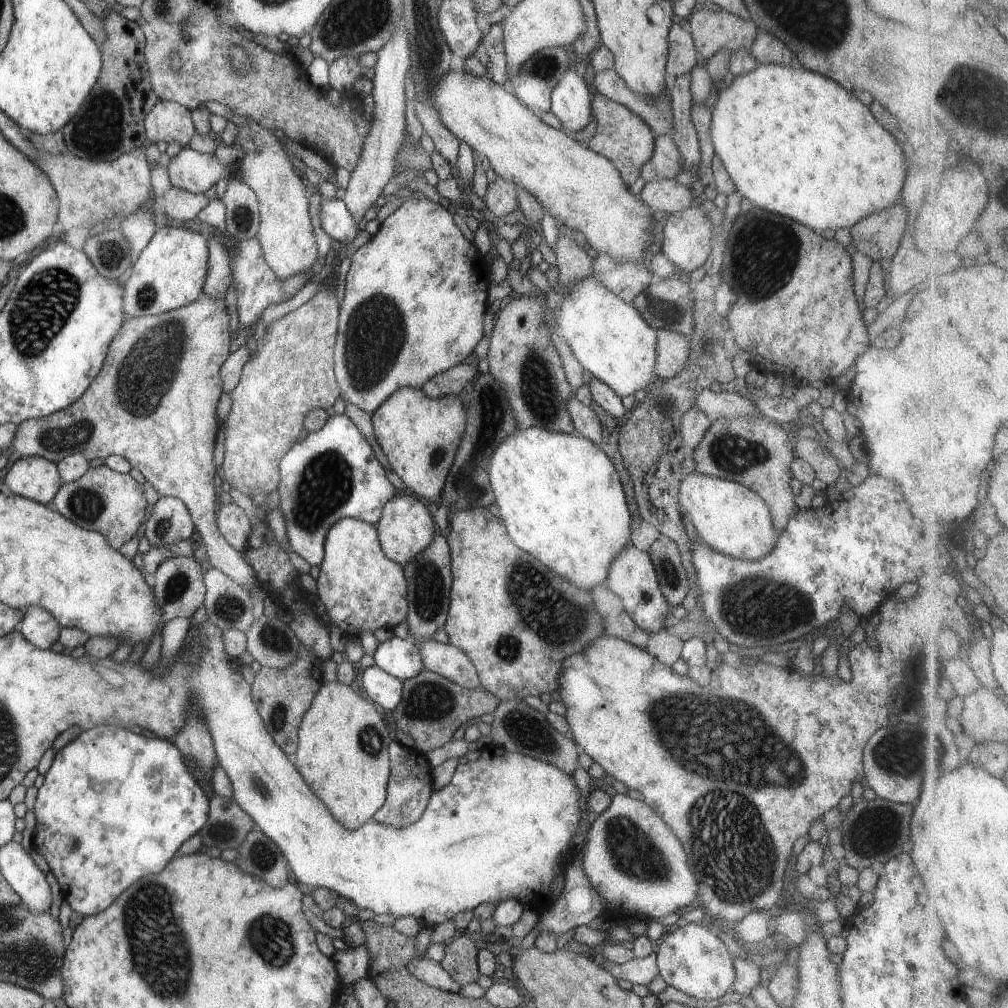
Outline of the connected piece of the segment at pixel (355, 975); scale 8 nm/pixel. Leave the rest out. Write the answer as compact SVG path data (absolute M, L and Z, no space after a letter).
M363 945L335 951L330 958L342 987L349 988L357 979L368 978L368 952Z

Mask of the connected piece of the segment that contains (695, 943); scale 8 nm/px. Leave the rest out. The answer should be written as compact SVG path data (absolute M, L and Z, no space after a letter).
M687 923L663 935L659 949L656 952L656 965L658 975L666 982L666 986L675 988L690 997L699 1000L717 999L729 991L734 979L732 959L735 951L727 949L717 935L713 935L709 929L696 923Z

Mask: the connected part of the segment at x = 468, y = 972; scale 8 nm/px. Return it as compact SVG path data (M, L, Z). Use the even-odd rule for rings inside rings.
M458 932L445 945L444 956L439 964L460 987L477 980L476 951L474 936L467 932Z

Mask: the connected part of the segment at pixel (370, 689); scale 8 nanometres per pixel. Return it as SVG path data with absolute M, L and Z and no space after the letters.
M377 665L364 668L361 686L372 702L384 710L391 711L401 702L402 681L383 672Z

